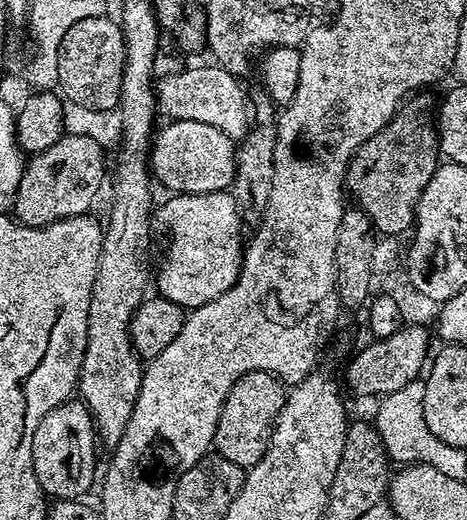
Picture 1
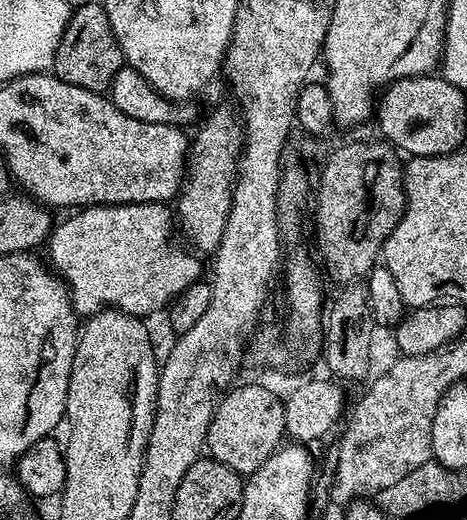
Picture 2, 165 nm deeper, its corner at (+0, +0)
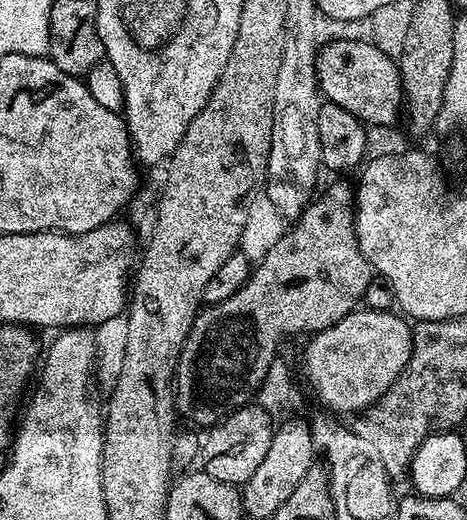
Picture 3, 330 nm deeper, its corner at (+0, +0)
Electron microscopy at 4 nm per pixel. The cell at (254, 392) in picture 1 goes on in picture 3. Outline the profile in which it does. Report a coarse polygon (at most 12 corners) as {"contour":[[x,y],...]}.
{"contour":[[249,402],[207,429],[202,471],[242,486],[258,470],[273,417]]}

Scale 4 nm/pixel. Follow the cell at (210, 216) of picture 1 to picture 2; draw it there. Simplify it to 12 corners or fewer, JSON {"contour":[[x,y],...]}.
{"contour":[[167,203],[94,204],[47,259],[81,317],[143,317],[201,279]]}

